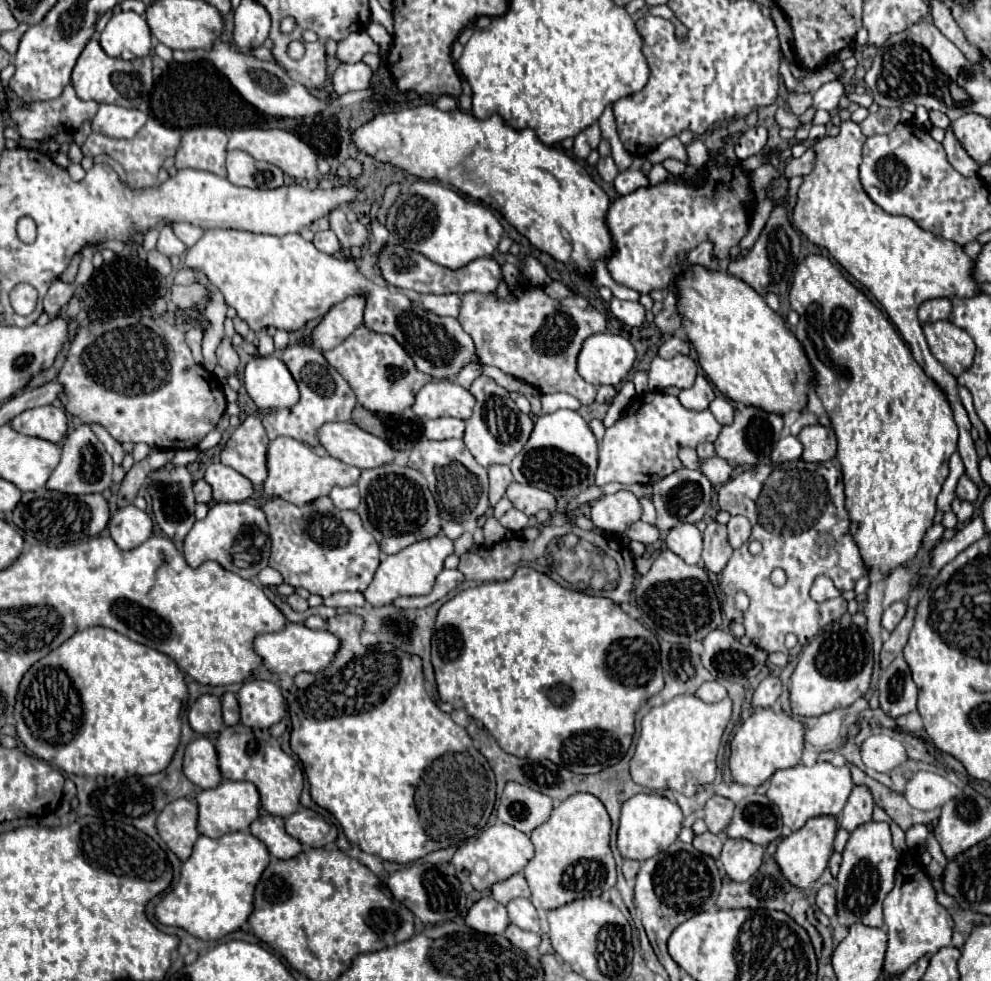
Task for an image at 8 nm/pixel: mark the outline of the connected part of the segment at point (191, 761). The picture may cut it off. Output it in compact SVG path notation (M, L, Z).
M201 736L187 744L183 758L183 774L201 790L215 788L221 782L217 752L209 738Z

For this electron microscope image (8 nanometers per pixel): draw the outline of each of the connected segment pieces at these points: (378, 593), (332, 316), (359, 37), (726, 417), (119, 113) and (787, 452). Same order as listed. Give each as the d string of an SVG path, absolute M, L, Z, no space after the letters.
M437 534L433 538L415 542L407 548L403 548L399 554L385 556L375 572L373 582L363 592L365 600L371 606L385 606L391 604L399 596L425 596L433 590L433 582L437 574L443 570L445 558L453 552L453 540L449 540L445 534Z
M365 294L349 296L335 304L313 330L313 346L319 350L329 350L341 344L359 324L363 324L363 310Z
M363 30L363 32L353 32L353 34L349 34L347 40L339 42L337 58L341 62L359 62L367 52L377 54L381 60L387 58L387 54L381 50L381 46L377 42L373 42L373 38Z
M717 396L717 398L709 404L709 410L711 410L711 414L715 416L715 420L717 420L719 424L731 424L731 422L733 422L735 406L733 406L725 396Z
M101 104L99 112L91 120L91 128L97 134L111 138L133 138L145 124L147 116L141 110L127 110L115 104Z
M785 436L781 438L771 454L771 462L789 462L789 460L799 460L803 452L803 444L799 442L797 436Z

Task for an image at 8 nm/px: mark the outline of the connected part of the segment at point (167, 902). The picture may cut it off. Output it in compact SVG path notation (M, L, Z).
M233 832L233 834L225 834L221 838L199 836L193 846L191 856L181 866L179 882L155 906L155 918L165 926L175 926L175 928L187 930L195 938L219 940L219 938L235 932L243 922L247 922L247 916L253 910L255 884L259 882L267 864L269 864L267 846L249 832Z

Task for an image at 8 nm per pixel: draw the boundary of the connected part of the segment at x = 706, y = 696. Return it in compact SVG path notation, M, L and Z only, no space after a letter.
M705 682L699 690L697 690L697 698L701 698L703 702L721 702L727 696L727 690L719 684L719 682Z

